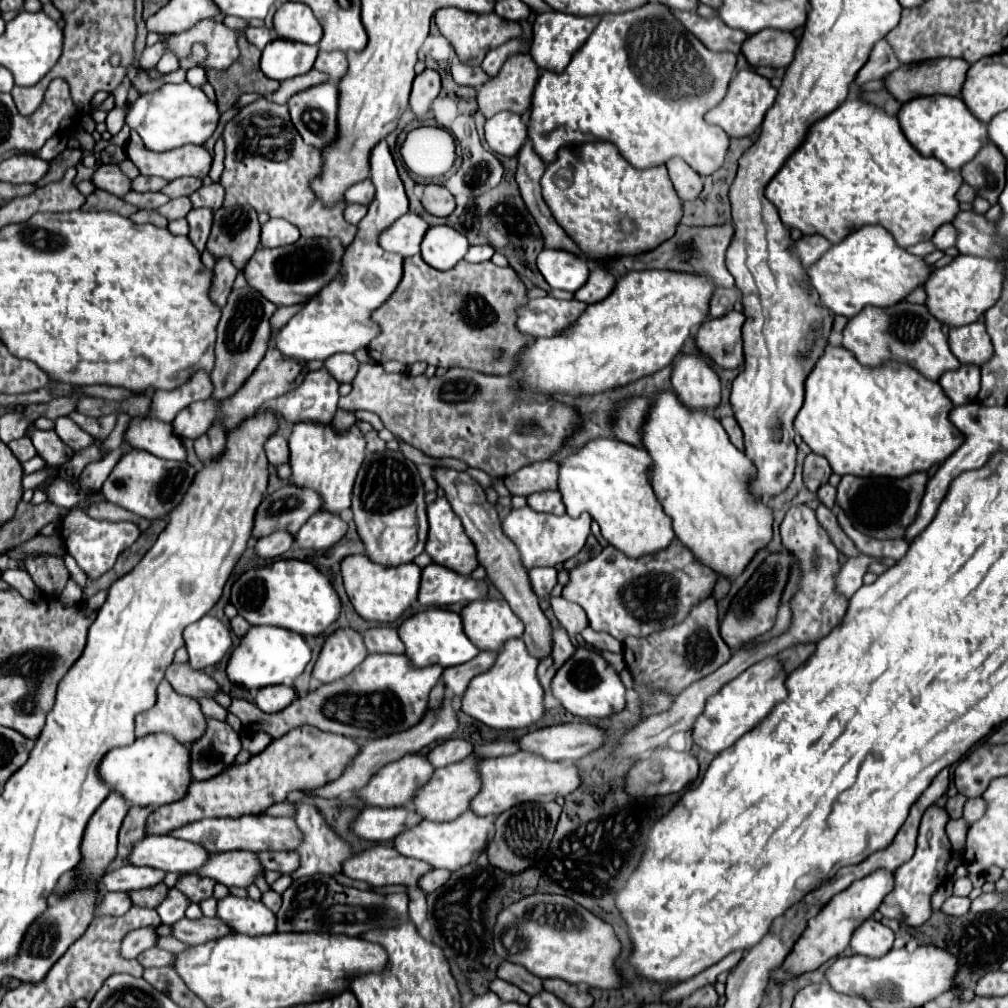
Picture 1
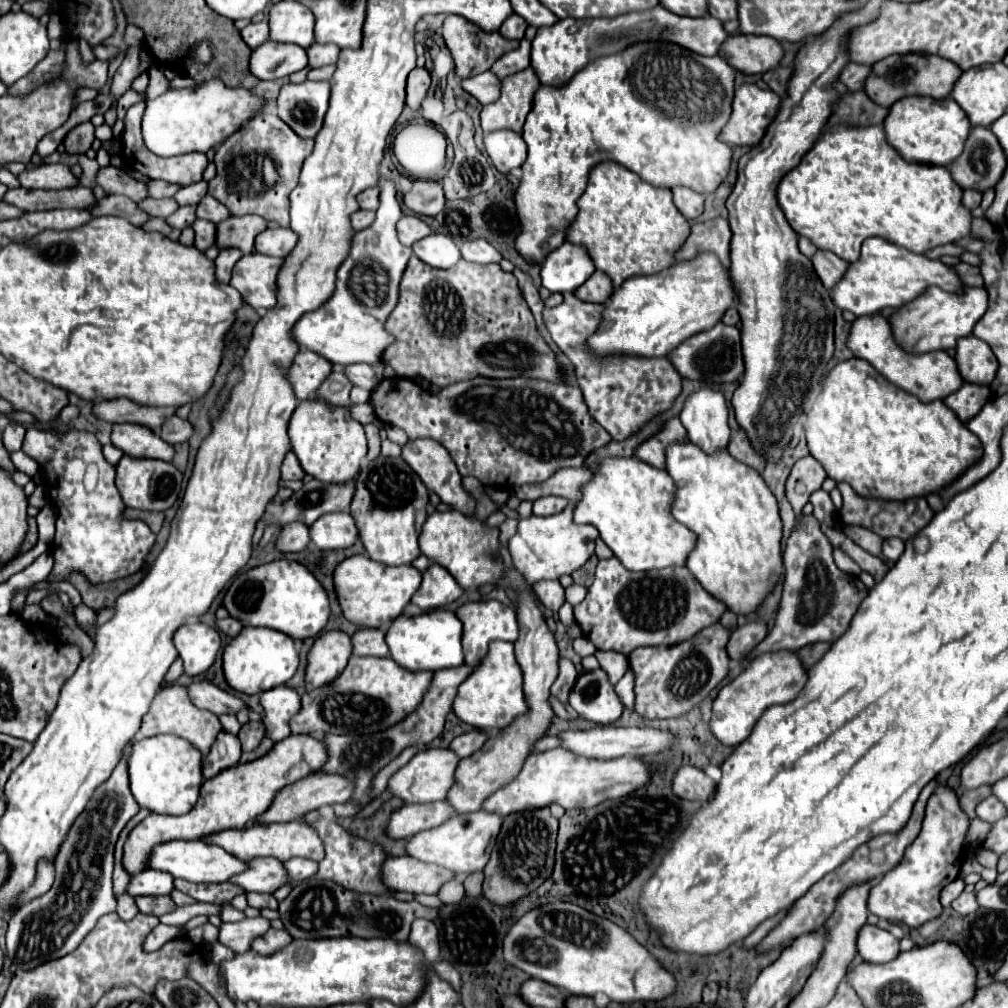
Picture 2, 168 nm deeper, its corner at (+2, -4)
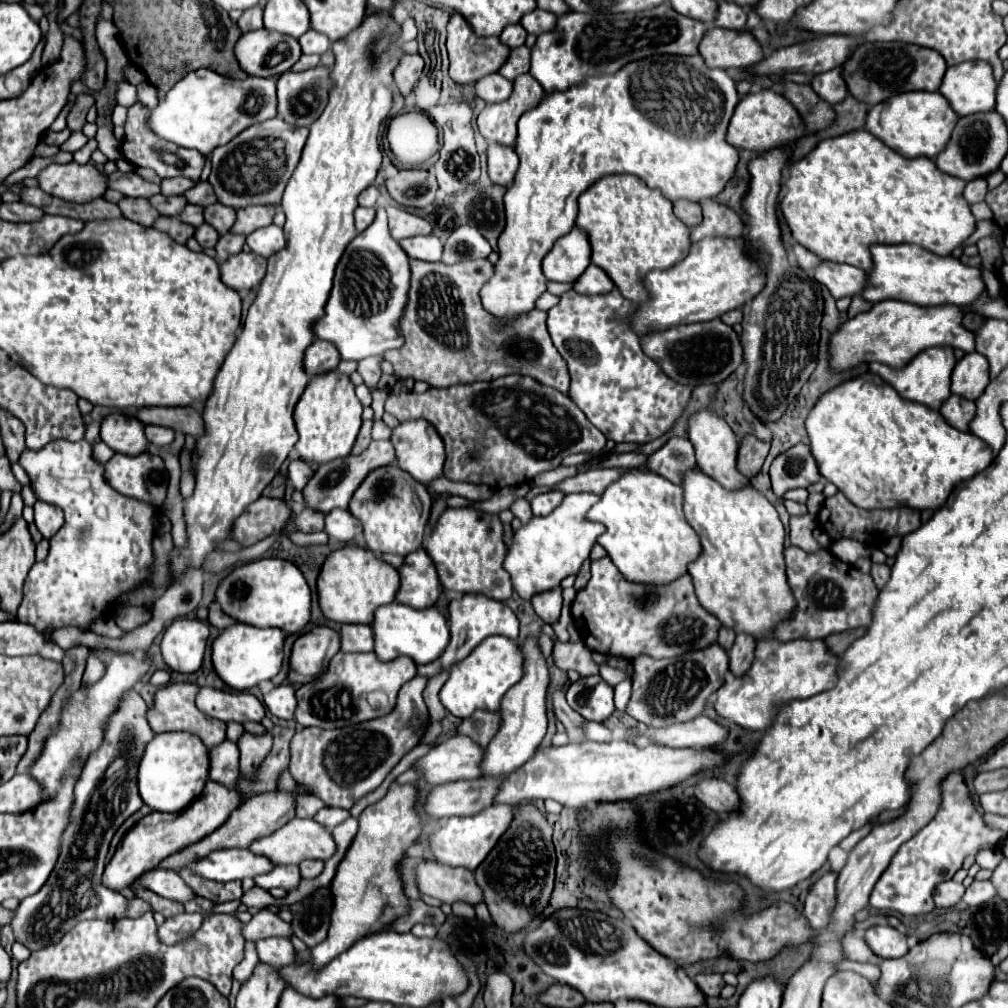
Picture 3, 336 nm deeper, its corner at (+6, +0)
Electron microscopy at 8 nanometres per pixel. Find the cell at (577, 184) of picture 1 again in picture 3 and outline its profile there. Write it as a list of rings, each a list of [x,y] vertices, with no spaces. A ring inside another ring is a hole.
[[[614,174],[604,176],[596,184],[592,184],[580,198],[578,198],[578,216],[576,226],[588,232],[592,244],[592,262],[600,266],[612,282],[618,286],[624,298],[642,304],[648,302],[648,292],[644,286],[644,278],[650,270],[666,270],[676,266],[688,256],[690,250],[690,228],[680,222],[672,212],[672,202],[664,198],[658,190],[644,186],[636,176],[630,174]]]

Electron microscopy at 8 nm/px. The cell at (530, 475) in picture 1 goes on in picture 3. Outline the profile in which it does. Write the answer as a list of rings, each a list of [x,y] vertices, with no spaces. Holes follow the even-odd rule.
[[[590,468],[586,472],[578,472],[572,478],[566,478],[564,482],[556,484],[558,490],[562,490],[564,494],[570,492],[594,492],[594,494],[602,494],[612,482],[616,482],[616,478],[620,478],[620,474],[626,474],[628,470],[622,468]]]

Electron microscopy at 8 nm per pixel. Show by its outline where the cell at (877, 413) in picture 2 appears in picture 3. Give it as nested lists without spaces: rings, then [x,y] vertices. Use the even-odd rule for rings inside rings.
[[[870,372],[826,392],[810,410],[806,430],[820,474],[864,510],[902,506],[938,510],[954,484],[976,476],[994,460],[984,440],[952,428],[940,412],[904,400]]]

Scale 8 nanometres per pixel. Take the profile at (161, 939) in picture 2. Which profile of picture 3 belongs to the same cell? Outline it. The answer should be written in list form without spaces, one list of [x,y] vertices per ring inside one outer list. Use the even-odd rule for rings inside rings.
[[[178,914],[174,918],[168,918],[160,928],[158,936],[164,944],[176,944],[184,938],[192,936],[202,926],[204,916],[202,914]]]

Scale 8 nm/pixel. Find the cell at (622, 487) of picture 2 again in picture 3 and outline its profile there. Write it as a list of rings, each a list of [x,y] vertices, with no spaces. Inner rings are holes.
[[[636,468],[618,478],[600,496],[600,502],[588,512],[590,520],[602,522],[606,532],[598,544],[608,552],[610,560],[618,566],[622,576],[632,582],[666,586],[668,582],[684,576],[688,564],[700,556],[700,538],[684,518],[684,492],[680,486]]]

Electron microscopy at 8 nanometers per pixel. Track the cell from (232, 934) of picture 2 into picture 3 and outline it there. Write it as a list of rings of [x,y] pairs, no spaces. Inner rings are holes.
[[[260,908],[260,912],[244,926],[242,932],[244,932],[246,940],[254,940],[254,942],[268,938],[268,936],[292,938],[292,926],[268,908]]]

